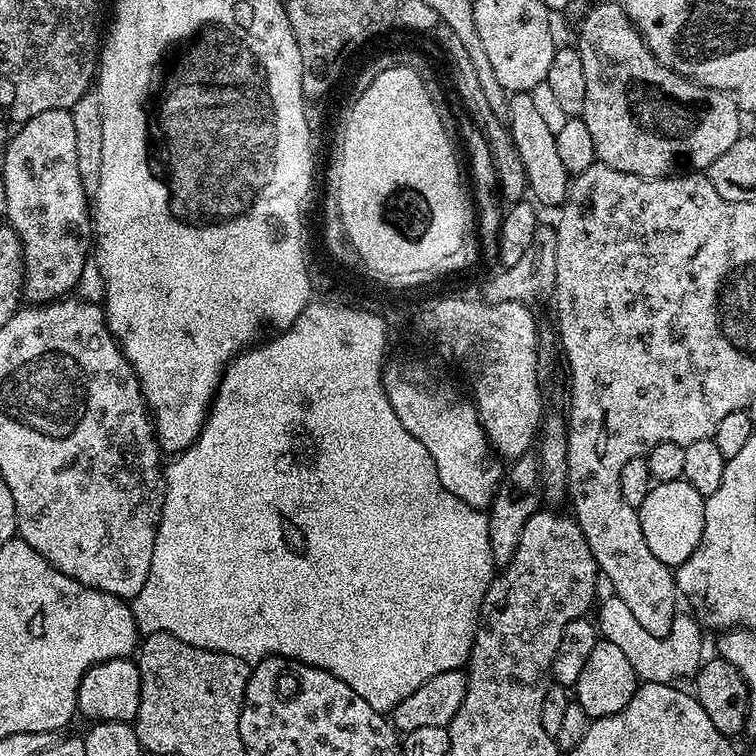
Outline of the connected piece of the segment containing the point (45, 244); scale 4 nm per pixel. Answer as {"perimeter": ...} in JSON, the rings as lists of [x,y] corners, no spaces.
{"perimeter":[[[67,108],[46,110],[37,116],[27,117],[23,123],[17,132],[11,133],[8,147],[2,152],[6,220],[20,239],[23,252],[23,299],[33,305],[47,304],[67,297],[77,287],[82,268],[94,248],[94,220],[90,215],[89,193],[84,190],[82,174],[78,174],[78,138],[74,136],[71,111]]]}

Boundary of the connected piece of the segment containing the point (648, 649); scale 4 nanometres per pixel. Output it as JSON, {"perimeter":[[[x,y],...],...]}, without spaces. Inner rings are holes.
{"perimeter":[[[609,595],[604,602],[599,603],[596,625],[599,635],[614,646],[621,648],[630,664],[634,666],[637,679],[643,683],[667,684],[673,683],[684,676],[693,677],[703,663],[702,634],[704,634],[699,621],[693,615],[684,612],[677,613],[674,625],[668,636],[648,634],[637,621],[634,614],[627,608],[626,602],[616,595]]]}

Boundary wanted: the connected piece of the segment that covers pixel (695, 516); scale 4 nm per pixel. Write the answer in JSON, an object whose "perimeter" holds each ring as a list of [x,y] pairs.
{"perimeter":[[[685,480],[653,483],[650,494],[646,494],[646,502],[638,509],[642,522],[642,534],[646,534],[646,546],[654,553],[658,562],[675,566],[686,562],[690,554],[700,545],[704,529],[704,501],[706,497],[698,494],[694,486]]]}

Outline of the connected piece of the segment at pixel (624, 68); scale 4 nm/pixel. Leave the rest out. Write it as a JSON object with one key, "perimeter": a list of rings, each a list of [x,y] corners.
{"perimeter":[[[623,3],[596,4],[580,24],[578,41],[582,67],[586,74],[586,106],[582,118],[594,138],[596,159],[601,164],[647,180],[659,180],[681,170],[706,170],[742,135],[741,109],[729,93],[696,84],[671,72],[654,58],[640,32],[624,13]]]}

